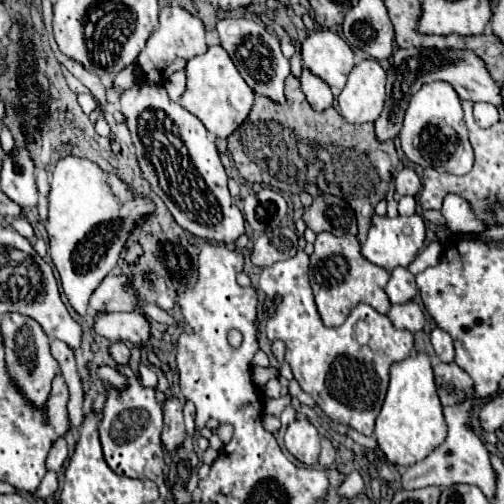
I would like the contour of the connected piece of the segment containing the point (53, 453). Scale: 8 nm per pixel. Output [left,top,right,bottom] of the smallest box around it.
[47,438,67,472]

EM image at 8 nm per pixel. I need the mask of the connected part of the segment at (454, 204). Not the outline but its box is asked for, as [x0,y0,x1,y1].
[441,194,487,232]

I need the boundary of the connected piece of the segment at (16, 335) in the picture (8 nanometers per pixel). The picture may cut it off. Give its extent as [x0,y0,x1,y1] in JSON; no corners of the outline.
[1,314,59,410]

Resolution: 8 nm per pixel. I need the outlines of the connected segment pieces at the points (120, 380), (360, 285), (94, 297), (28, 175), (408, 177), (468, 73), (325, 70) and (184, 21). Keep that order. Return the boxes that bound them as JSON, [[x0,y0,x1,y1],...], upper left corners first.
[[97,366,127,392],[309,232,389,328],[89,276,137,312],[1,148,39,210],[395,168,421,196],[375,48,503,142],[301,30,355,90],[137,6,207,84]]

